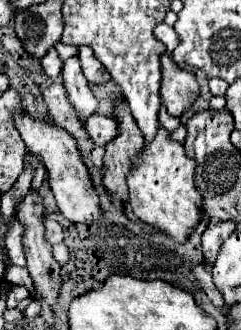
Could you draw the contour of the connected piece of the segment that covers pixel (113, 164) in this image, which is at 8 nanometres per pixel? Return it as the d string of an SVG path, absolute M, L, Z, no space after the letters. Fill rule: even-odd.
M123 98L117 100L113 108L113 118L117 120L119 134L107 142L107 150L103 156L103 184L105 188L121 202L127 200L127 184L125 176L129 172L129 156L141 148L145 142L141 136L141 130L137 128L137 122L133 120L133 114L129 112L129 106Z

